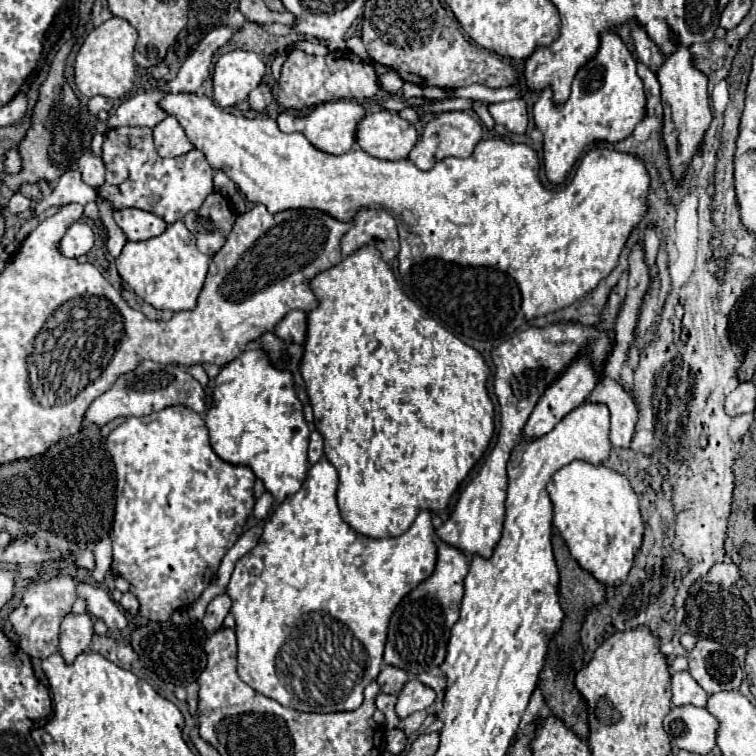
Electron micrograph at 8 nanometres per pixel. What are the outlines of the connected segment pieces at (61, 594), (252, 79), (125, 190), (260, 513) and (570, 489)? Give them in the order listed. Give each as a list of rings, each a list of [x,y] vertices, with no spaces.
[[[55,576],[51,582],[39,582],[35,586],[27,586],[21,604],[9,614],[9,622],[13,624],[19,636],[19,648],[33,658],[47,658],[49,654],[57,652],[59,646],[59,624],[65,614],[71,612],[75,602],[75,584],[69,576]]]
[[[225,52],[213,70],[213,98],[221,108],[243,102],[253,88],[259,86],[265,64],[255,52]]]
[[[117,128],[109,130],[103,144],[103,162],[107,168],[105,184],[97,190],[115,210],[141,208],[161,216],[167,224],[181,220],[187,212],[199,210],[203,200],[213,192],[215,170],[203,152],[191,150],[183,156],[161,158],[153,146],[151,128]]]
[[[263,492],[261,498],[259,498],[257,504],[255,504],[255,510],[253,510],[255,518],[257,518],[257,520],[265,520],[265,518],[269,516],[269,512],[271,512],[271,506],[273,506],[273,496],[271,496],[271,492]]]
[[[575,460],[553,474],[551,482],[547,484],[547,492],[553,502],[553,524],[559,536],[565,540],[571,556],[579,562],[579,566],[591,572],[591,576],[595,576],[595,580],[599,580],[605,586],[623,584],[635,560],[635,552],[643,542],[643,518],[639,512],[639,500],[629,480],[611,468]]]

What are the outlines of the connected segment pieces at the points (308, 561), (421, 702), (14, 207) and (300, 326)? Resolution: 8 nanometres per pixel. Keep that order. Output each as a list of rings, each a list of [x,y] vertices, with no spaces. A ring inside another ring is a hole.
[[[323,458],[323,460],[319,460],[317,464],[313,464],[309,468],[301,490],[287,496],[277,506],[277,510],[269,516],[269,520],[265,522],[263,536],[259,538],[257,546],[243,558],[245,566],[241,566],[241,560],[235,564],[235,570],[231,574],[229,586],[227,586],[227,594],[229,594],[231,602],[233,602],[231,614],[235,616],[235,624],[237,624],[235,632],[237,632],[237,646],[239,646],[239,654],[237,654],[237,658],[239,658],[239,666],[237,666],[239,678],[245,684],[249,684],[253,690],[257,690],[259,694],[277,700],[281,706],[301,710],[301,712],[341,712],[341,710],[355,710],[355,708],[361,706],[365,686],[371,680],[375,680],[379,670],[381,670],[383,646],[385,646],[387,626],[389,626],[389,620],[393,616],[393,610],[397,608],[397,604],[403,600],[405,594],[409,594],[413,588],[417,588],[423,580],[427,580],[433,574],[435,560],[437,560],[437,548],[435,548],[435,542],[433,542],[435,530],[433,530],[433,524],[431,524],[431,514],[427,510],[421,512],[415,518],[413,526],[405,534],[401,534],[399,538],[373,540],[373,538],[367,538],[363,534],[357,534],[355,530],[351,530],[343,522],[339,508],[337,508],[335,494],[337,494],[337,470],[333,468],[333,464],[327,458]]]
[[[409,680],[401,694],[399,694],[399,700],[397,700],[397,706],[395,706],[395,712],[397,716],[403,720],[407,716],[411,716],[413,712],[419,712],[419,710],[427,710],[431,704],[435,702],[435,690],[417,682],[417,680]]]
[[[15,193],[7,205],[7,211],[13,215],[17,215],[19,212],[29,209],[29,206],[31,206],[31,202],[29,202],[28,198],[19,193]]]
[[[293,310],[289,312],[275,328],[275,334],[281,340],[291,340],[295,344],[303,344],[305,342],[305,334],[307,334],[307,322],[305,322],[305,312],[301,310]]]

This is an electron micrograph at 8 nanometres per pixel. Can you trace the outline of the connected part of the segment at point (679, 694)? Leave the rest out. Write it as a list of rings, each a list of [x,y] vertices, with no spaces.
[[[687,670],[673,674],[671,692],[673,692],[673,704],[675,706],[683,706],[683,704],[705,706],[707,698],[709,698],[709,694],[693,680],[693,676]]]

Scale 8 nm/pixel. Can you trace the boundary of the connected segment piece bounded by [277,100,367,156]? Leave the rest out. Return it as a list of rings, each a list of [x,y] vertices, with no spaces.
[[[337,100],[337,102],[325,102],[325,104],[319,104],[311,110],[307,110],[305,114],[293,114],[293,112],[281,112],[279,118],[277,118],[277,124],[281,130],[285,132],[301,132],[305,134],[305,138],[317,146],[321,152],[327,152],[327,154],[345,154],[351,150],[353,142],[355,142],[355,128],[357,128],[357,122],[365,116],[367,112],[357,104],[357,102],[351,102],[351,100]]]

